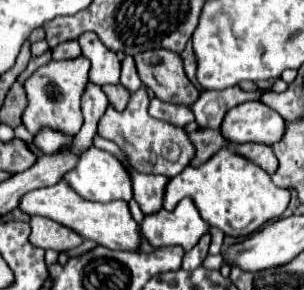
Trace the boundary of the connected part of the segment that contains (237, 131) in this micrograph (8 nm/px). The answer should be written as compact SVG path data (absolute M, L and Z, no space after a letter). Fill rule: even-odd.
M260 100L244 102L228 110L220 130L224 138L232 140L234 144L256 142L272 146L284 136L284 118L270 106L264 106Z

